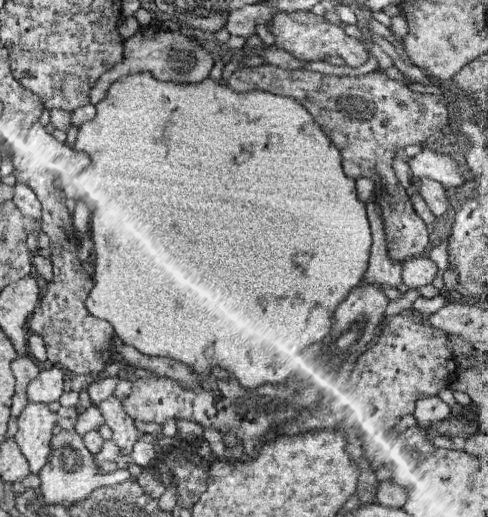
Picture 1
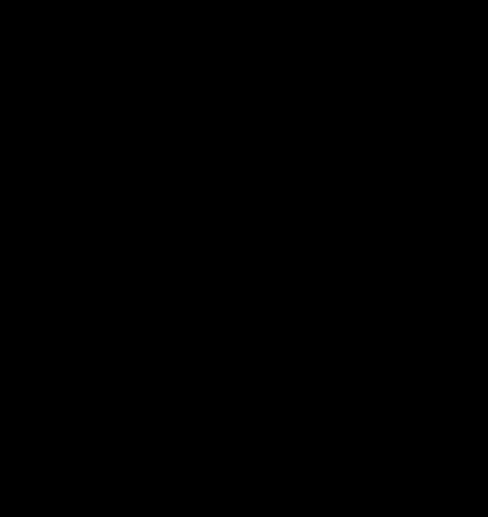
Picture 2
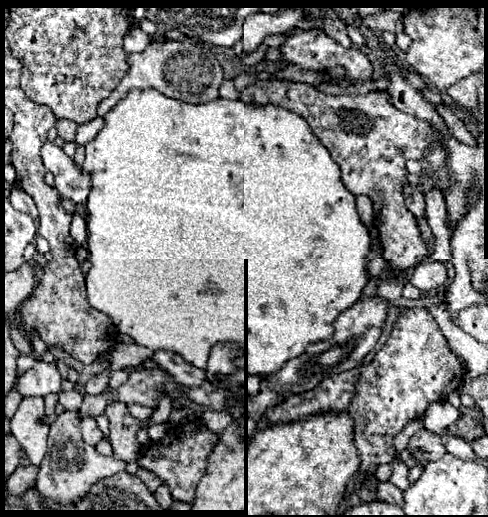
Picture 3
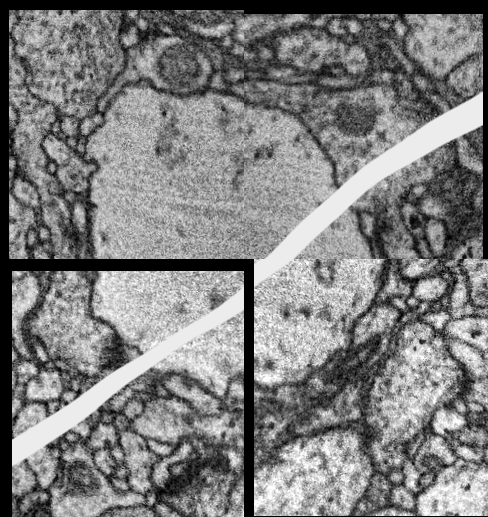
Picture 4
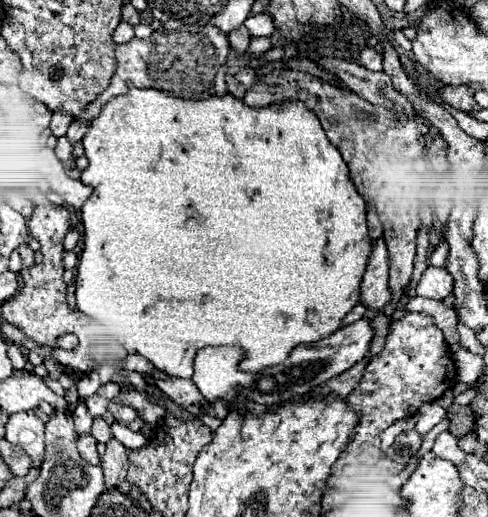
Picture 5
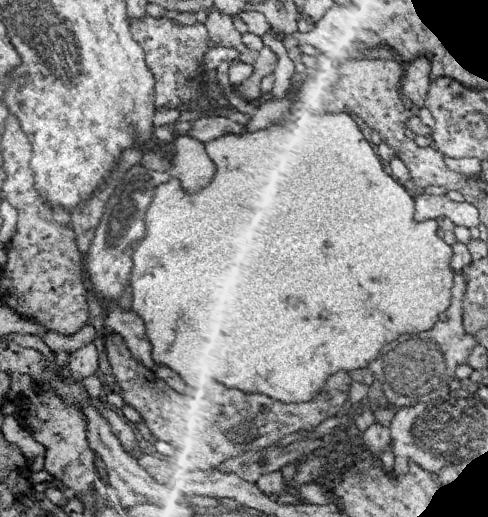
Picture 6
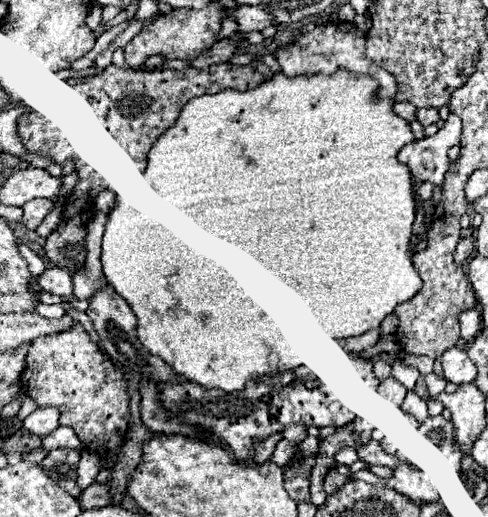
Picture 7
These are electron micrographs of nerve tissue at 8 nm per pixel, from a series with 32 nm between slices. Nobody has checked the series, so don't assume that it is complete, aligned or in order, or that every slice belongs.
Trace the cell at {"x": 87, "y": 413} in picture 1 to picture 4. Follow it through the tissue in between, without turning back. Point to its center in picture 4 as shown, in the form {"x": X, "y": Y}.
{"x": 105, "y": 433}

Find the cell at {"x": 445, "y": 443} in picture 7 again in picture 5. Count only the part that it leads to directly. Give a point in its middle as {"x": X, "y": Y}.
{"x": 68, "y": 489}

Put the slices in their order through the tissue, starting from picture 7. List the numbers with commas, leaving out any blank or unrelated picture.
7, 1, 4, 3, 6, 5

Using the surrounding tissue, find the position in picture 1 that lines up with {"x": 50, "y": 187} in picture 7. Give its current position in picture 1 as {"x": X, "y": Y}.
{"x": 416, "y": 167}

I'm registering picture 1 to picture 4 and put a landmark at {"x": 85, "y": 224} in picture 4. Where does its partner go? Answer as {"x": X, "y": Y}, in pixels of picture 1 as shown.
{"x": 86, "y": 230}

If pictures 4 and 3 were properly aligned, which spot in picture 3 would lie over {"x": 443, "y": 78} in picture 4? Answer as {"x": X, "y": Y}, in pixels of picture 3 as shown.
{"x": 447, "y": 89}

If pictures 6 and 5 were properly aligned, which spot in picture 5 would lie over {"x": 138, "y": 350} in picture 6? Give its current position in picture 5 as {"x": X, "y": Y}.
{"x": 383, "y": 259}

